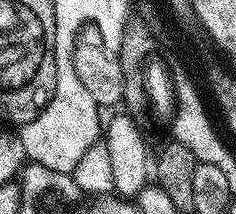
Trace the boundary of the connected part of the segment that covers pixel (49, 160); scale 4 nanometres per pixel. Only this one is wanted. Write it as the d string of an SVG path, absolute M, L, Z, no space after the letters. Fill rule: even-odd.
M60 60L56 67L56 89L50 102L38 114L38 118L23 125L18 132L25 157L33 164L46 166L53 174L71 174L78 166L78 158L82 158L82 154L102 136L102 108L96 104L90 91L82 86L74 68L68 68L71 62Z

